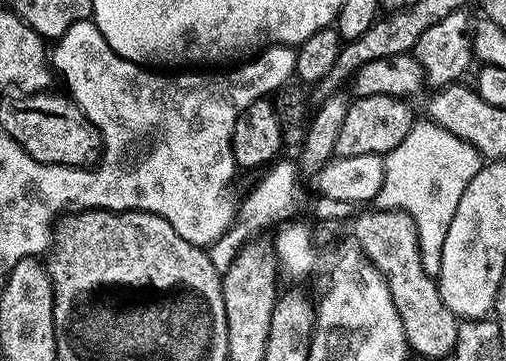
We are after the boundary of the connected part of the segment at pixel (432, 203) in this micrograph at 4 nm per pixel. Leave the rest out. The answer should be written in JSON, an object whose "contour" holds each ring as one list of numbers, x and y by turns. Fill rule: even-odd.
{"contour":[[430,120,422,121,416,121,401,144,383,158,383,183,373,202,381,210,404,210,413,220,419,233,423,266,435,276,441,264,445,232,457,212,457,204,461,204,461,192,477,176,481,155,468,142,453,136,453,132]]}

